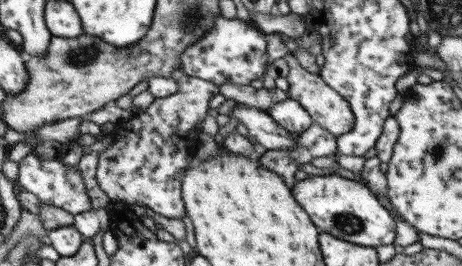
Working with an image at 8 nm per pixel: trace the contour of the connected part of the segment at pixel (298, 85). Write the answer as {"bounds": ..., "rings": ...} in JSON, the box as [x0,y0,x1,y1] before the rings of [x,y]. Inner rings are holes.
{"bounds":[284,53,353,137],"rings":[[[287,53],[284,56],[284,61],[289,68],[288,73],[284,76],[288,83],[288,88],[285,92],[286,98],[298,102],[298,105],[306,110],[314,124],[327,130],[335,137],[348,132],[353,123],[353,115],[348,102],[342,96],[339,96],[335,90],[332,90],[330,86],[326,85],[318,74],[309,74],[304,68],[301,68],[291,53]]]}

